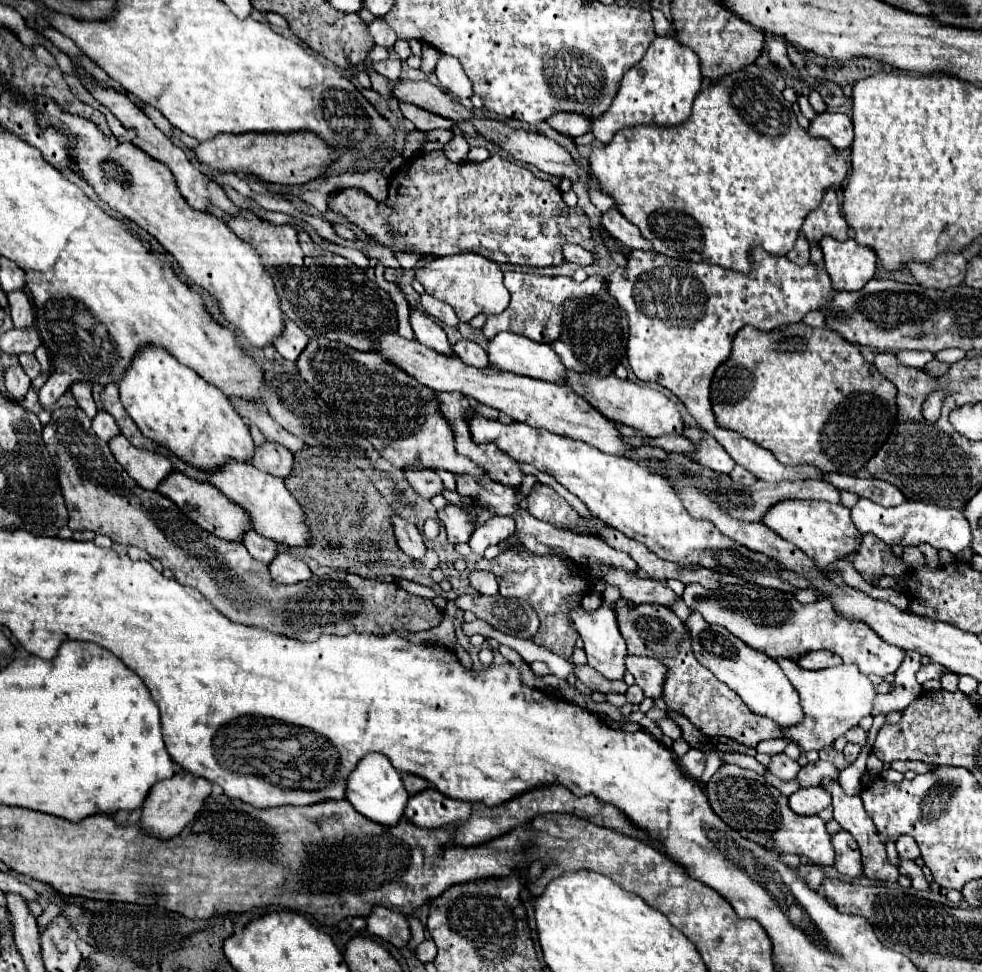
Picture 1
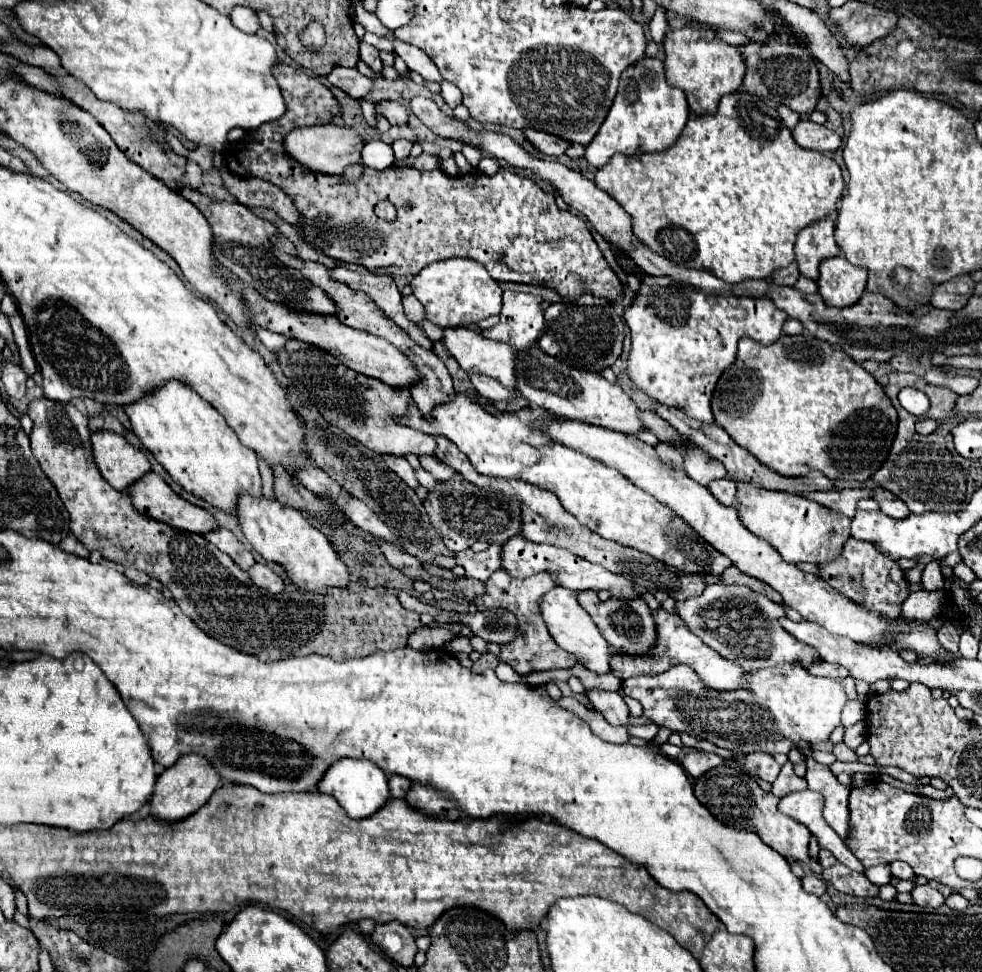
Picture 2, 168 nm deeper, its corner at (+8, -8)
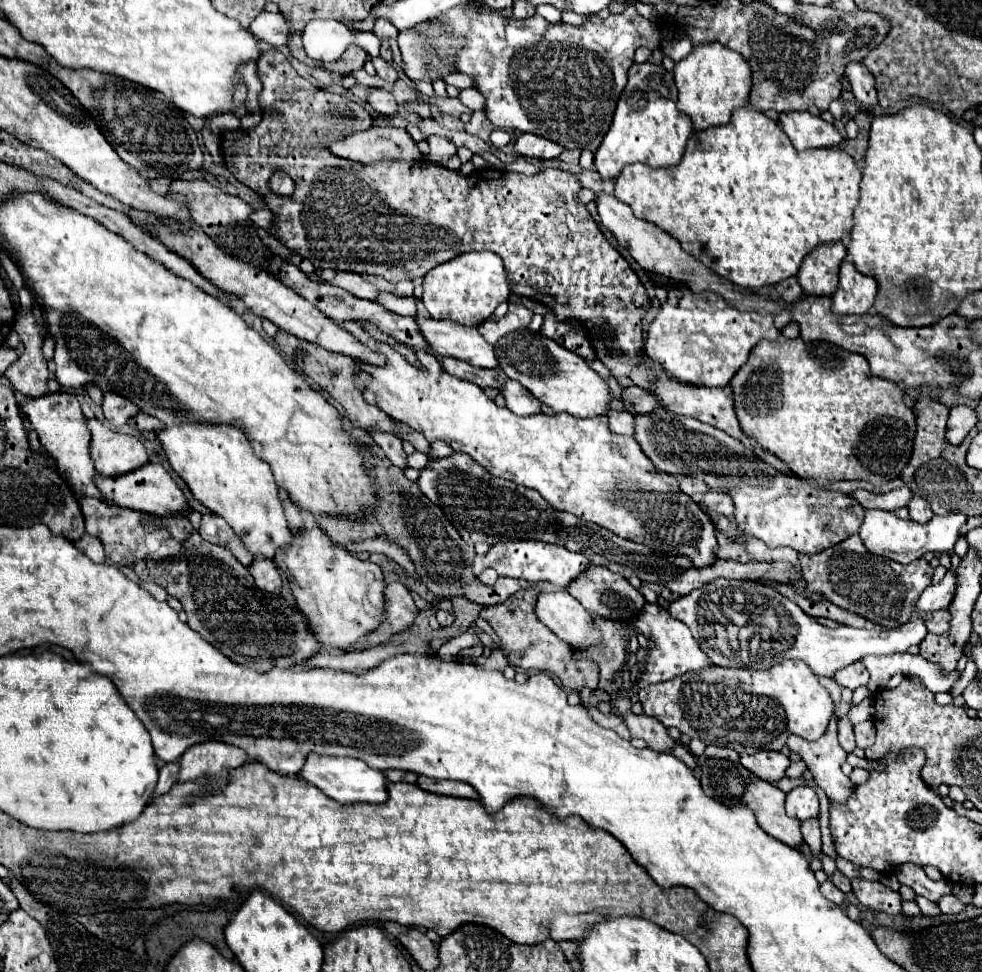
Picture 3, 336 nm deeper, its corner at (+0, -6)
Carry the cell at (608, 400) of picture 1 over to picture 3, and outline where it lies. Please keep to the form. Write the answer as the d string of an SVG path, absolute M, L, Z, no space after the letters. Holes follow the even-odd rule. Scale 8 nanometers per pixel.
M526 329L504 335L494 349L502 371L510 379L520 381L540 403L554 409L554 413L570 413L574 417L608 415L614 399L608 383L582 357L560 347L556 341Z

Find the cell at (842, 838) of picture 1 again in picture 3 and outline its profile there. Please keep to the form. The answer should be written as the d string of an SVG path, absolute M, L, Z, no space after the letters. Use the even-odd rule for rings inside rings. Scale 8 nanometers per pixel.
M856 877L850 883L852 883L852 893L858 897L858 901L864 907L870 907L870 909L876 909L876 911L886 911L886 913L892 913L892 915L900 913L902 897L896 891L888 889L884 883L868 881L868 879L862 879L862 877Z

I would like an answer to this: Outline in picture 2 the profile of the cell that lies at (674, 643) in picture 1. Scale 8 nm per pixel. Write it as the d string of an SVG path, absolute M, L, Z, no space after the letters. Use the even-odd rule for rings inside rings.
M576 591L576 599L578 603L588 611L588 615L592 617L592 621L596 623L596 627L600 629L602 637L608 641L608 645L618 651L618 653L648 653L652 649L654 637L656 637L656 629L654 629L654 619L652 619L652 611L648 609L648 605L644 603L644 599L606 599L600 601L596 591Z

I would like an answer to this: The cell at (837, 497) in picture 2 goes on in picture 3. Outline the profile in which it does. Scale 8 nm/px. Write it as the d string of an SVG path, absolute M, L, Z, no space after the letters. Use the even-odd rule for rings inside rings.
M900 487L900 489L892 489L888 493L870 493L870 491L852 491L850 497L854 497L864 509L884 509L884 511L892 511L896 507L904 507L910 497L912 491L908 487Z

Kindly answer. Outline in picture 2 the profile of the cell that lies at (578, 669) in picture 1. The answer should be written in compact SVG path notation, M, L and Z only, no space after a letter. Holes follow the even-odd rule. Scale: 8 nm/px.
M592 689L592 691L586 691L586 695L588 695L590 703L594 705L594 709L600 711L610 725L622 725L622 727L630 725L628 707L626 707L624 699L618 693Z

